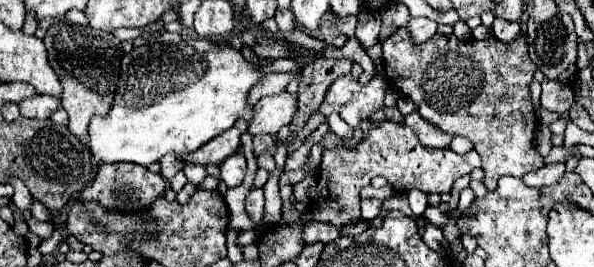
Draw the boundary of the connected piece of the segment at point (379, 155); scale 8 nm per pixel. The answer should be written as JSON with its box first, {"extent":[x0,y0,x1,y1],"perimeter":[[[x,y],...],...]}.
{"extent":[309,120,481,228],"perimeter":[[[385,120],[377,128],[371,128],[365,140],[361,140],[353,150],[323,150],[321,166],[317,170],[317,190],[323,198],[313,198],[309,212],[313,220],[323,220],[339,228],[361,216],[359,190],[365,188],[373,176],[383,176],[399,192],[419,188],[425,194],[445,194],[451,190],[457,178],[469,174],[473,168],[479,166],[481,158],[475,150],[467,152],[465,156],[451,150],[429,150],[419,144],[417,134],[407,124]]]}

